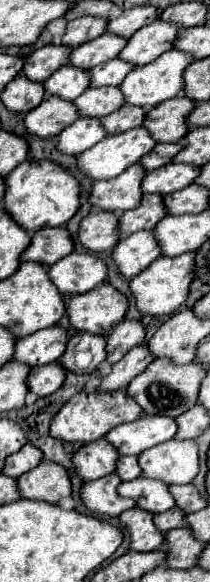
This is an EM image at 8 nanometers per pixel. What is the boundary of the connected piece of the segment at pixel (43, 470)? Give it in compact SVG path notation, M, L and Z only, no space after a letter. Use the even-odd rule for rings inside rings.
M40 462L34 470L22 474L18 484L22 498L44 500L50 504L60 502L72 492L68 470L54 462Z

